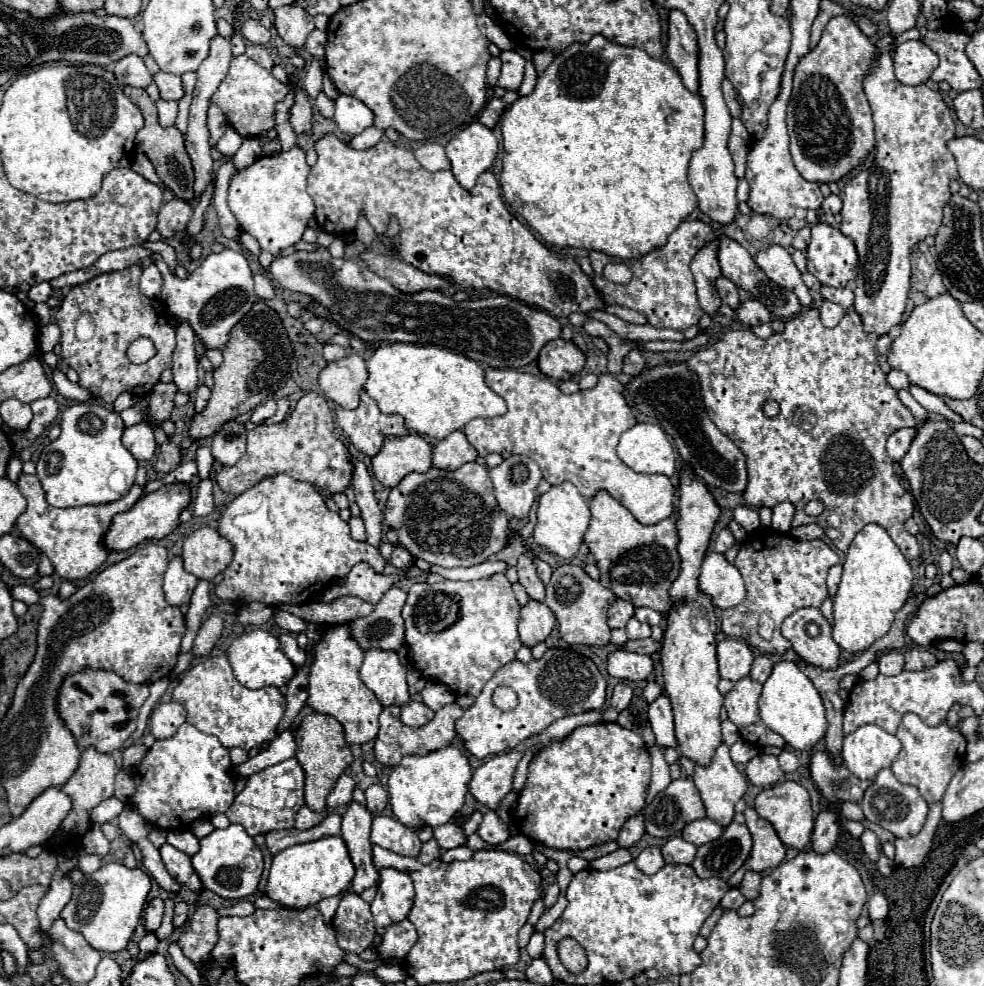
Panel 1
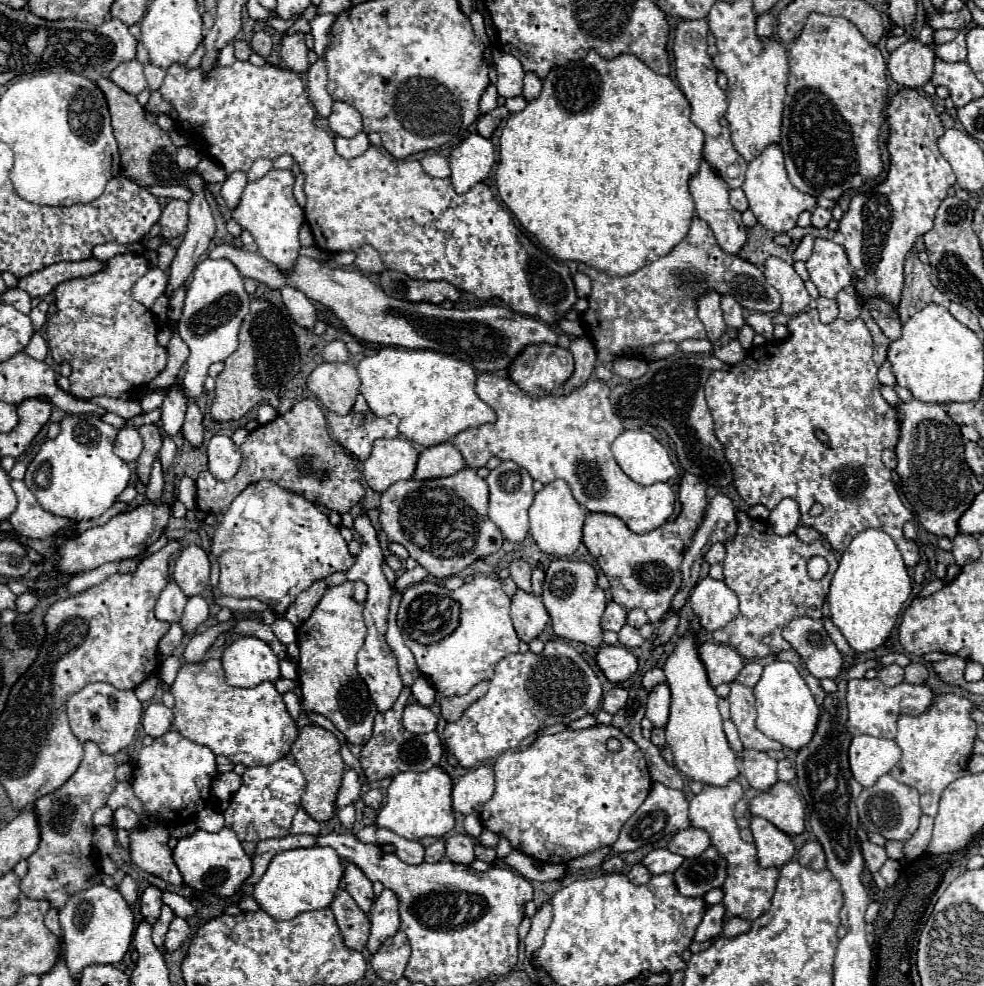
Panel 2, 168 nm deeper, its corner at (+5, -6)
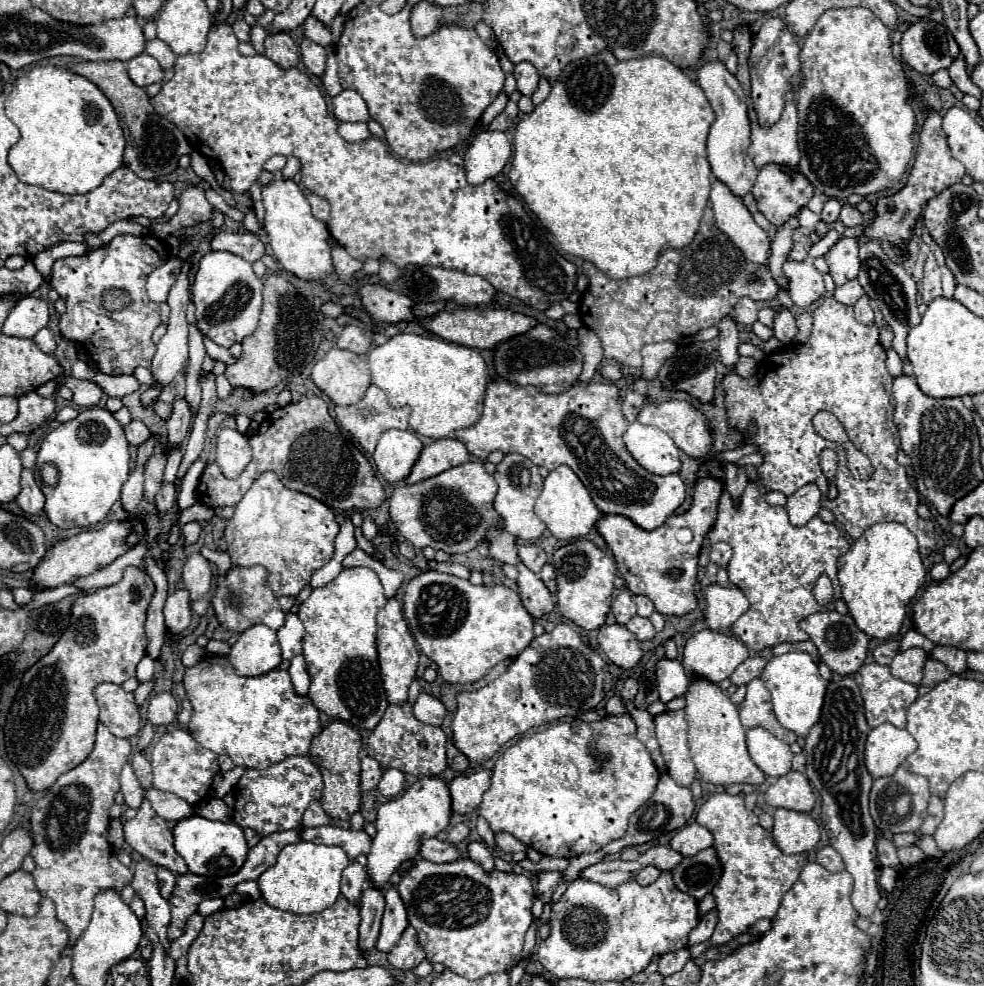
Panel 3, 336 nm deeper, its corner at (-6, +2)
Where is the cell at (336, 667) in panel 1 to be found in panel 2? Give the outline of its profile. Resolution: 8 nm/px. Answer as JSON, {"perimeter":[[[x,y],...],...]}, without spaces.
{"perimeter":[[[353,582],[327,588],[311,618],[297,628],[297,644],[301,650],[297,676],[303,692],[303,710],[329,718],[349,744],[363,746],[373,734],[377,708],[355,670],[357,652],[365,642],[367,626],[363,622],[363,604],[355,602],[351,592]]]}

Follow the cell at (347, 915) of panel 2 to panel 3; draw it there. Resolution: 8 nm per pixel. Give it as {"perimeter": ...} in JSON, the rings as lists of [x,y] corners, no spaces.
{"perimeter":[[[356,860],[350,862],[350,866],[342,872],[342,894],[358,904],[360,902],[360,896],[362,896],[362,890],[366,888],[366,868],[360,866]]]}

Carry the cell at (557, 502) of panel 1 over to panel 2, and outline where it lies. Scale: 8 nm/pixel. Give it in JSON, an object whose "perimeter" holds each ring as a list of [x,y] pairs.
{"perimeter":[[[555,480],[535,494],[533,506],[529,508],[529,522],[531,522],[529,534],[533,536],[533,540],[537,542],[543,554],[553,556],[553,558],[569,558],[581,544],[581,530],[583,530],[585,514],[587,510],[581,508],[579,502],[573,498],[567,482]]]}

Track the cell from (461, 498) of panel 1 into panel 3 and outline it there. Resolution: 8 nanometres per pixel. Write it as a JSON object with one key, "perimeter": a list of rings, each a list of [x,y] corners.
{"perimeter":[[[470,460],[412,486],[400,482],[390,498],[390,518],[398,534],[412,546],[430,546],[448,554],[462,554],[478,546],[490,526],[502,528],[498,514],[492,508],[496,490],[496,480],[486,472],[484,464]]]}

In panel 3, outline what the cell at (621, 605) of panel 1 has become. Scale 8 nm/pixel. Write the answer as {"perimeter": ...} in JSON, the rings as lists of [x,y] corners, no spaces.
{"perimeter":[[[622,590],[614,602],[612,602],[612,612],[616,616],[616,622],[620,624],[628,624],[630,618],[636,616],[636,604],[634,604],[634,598],[628,590]]]}

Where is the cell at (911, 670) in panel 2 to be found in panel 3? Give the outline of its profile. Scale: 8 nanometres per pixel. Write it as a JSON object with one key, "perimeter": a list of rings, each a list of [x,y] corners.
{"perimeter":[[[928,660],[926,666],[924,666],[924,678],[922,678],[922,686],[926,688],[932,688],[944,680],[948,680],[952,676],[952,672],[938,660]]]}

